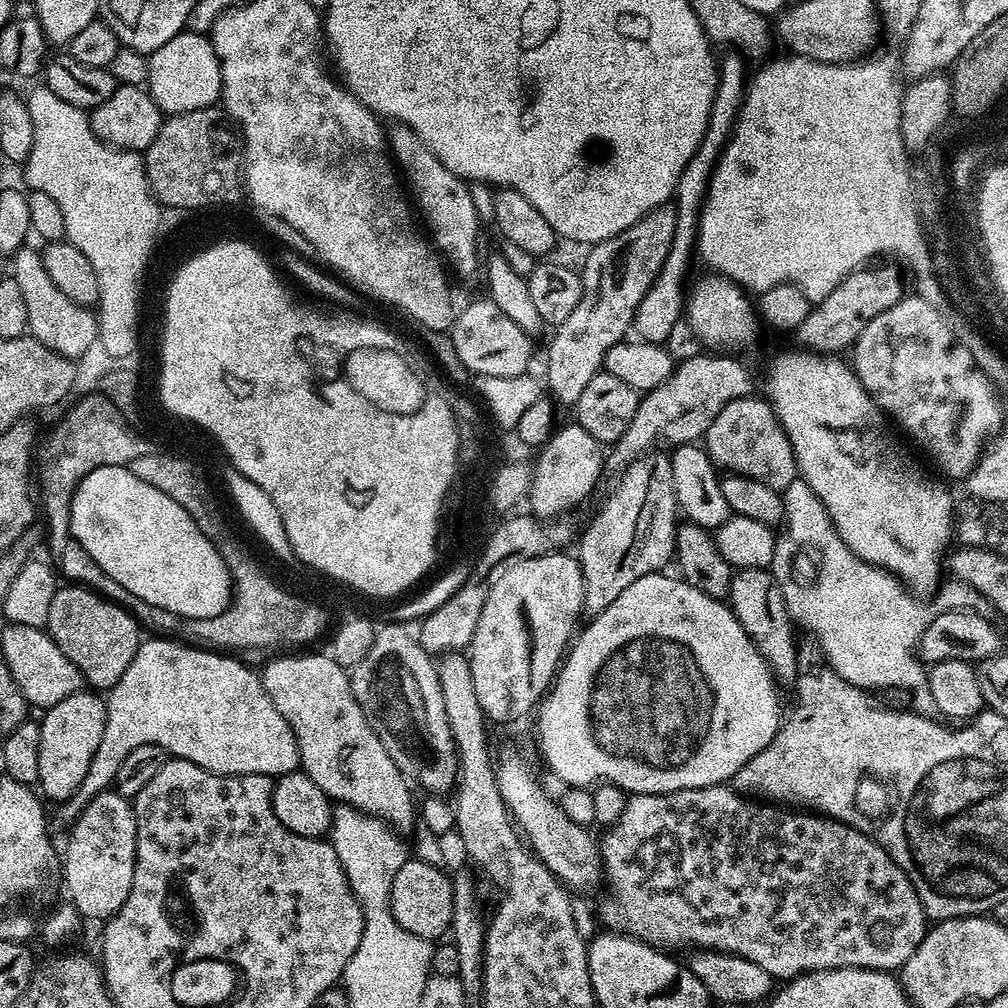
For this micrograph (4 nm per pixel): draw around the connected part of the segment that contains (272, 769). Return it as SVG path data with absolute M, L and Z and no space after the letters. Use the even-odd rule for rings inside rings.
M172 638L152 639L156 640L145 639L143 643L141 643L138 654L134 654L134 662L130 662L130 666L126 666L126 674L122 674L122 678L118 678L116 685L107 693L104 733L102 734L102 742L98 742L98 750L94 754L94 758L90 758L90 770L86 770L86 778L82 778L82 782L73 796L59 805L60 816L66 820L66 822L74 821L80 811L86 807L99 792L109 791L109 789L115 785L116 775L118 774L118 769L122 766L122 761L124 761L132 751L138 750L138 746L146 746L147 744L162 746L169 757L189 760L197 764L199 768L204 768L207 772L216 772L220 776L262 774L263 776L275 778L277 776L284 776L288 772L295 772L300 768L300 751L298 750L296 736L293 734L291 726L286 722L286 718L282 718L282 714L278 714L278 706L274 706L270 694L266 694L264 681L259 671L251 672L242 661L231 660L231 658L233 658L231 655L221 654L216 650L205 650L202 647L189 646L187 643L177 642Z

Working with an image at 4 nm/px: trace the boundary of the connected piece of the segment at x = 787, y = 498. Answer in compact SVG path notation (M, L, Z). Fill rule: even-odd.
M798 478L786 486L782 494L784 501L783 523L788 523L788 548L777 547L773 555L770 571L772 577L780 583L782 594L786 598L786 610L790 614L793 625L797 629L805 628L807 635L815 639L824 652L825 661L831 669L846 682L856 688L873 690L872 688L899 688L906 690L909 684L920 684L920 680L928 677L925 665L918 659L917 645L920 643L926 626L932 621L933 609L928 609L921 597L911 593L904 586L904 581L893 576L884 568L858 558L842 542L836 533L836 527L828 516L826 506L810 490L803 478ZM800 547L817 548L820 551L820 573L813 584L799 584L792 580L792 552Z

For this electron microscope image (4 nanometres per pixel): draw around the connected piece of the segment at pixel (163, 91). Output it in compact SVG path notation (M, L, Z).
M179 32L166 46L158 46L148 56L146 90L161 113L175 114L213 107L221 99L222 66L211 39L203 32Z

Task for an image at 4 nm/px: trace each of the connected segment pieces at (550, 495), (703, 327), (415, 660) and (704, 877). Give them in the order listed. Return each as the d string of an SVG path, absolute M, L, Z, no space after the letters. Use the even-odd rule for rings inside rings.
M575 422L557 427L552 437L539 449L540 458L534 463L532 486L526 501L531 515L537 518L560 518L576 508L596 488L600 471L606 468L606 452L594 438Z
M708 274L705 280L697 282L693 292L691 289L686 300L686 324L687 320L689 330L708 350L748 348L755 342L760 328L762 329L753 297L727 276L719 274Z
M387 623L376 628L370 650L366 650L355 668L351 669L352 693L358 706L362 706L362 714L366 714L374 734L378 734L382 746L386 746L390 758L394 758L404 775L415 783L417 780L422 787L428 788L424 790L429 793L451 793L458 783L460 761L456 754L456 743L450 734L450 722L446 722L442 686L438 686L436 673L437 661L421 646L407 623Z
M727 783L666 794L629 795L626 810L622 810L622 818L618 818L618 822L605 832L608 833L605 834L604 840L602 836L599 841L600 863L603 879L612 883L612 892L606 893L600 900L600 920L605 929L632 936L654 948L729 952L762 966L762 970L766 970L766 974L770 974L777 981L787 982L796 976L803 976L805 972L839 968L865 968L895 973L903 968L910 954L918 950L930 927L928 916L908 875L893 862L890 854L886 854L886 850L882 850L882 846L878 846L869 836L862 834L851 824L834 820L830 816L813 814L808 810L789 810L772 802L757 802L737 792Z

